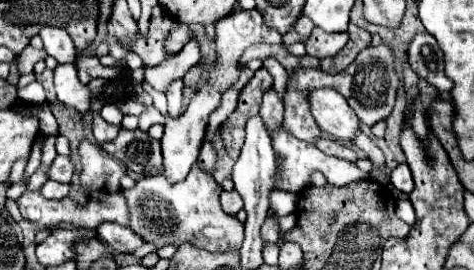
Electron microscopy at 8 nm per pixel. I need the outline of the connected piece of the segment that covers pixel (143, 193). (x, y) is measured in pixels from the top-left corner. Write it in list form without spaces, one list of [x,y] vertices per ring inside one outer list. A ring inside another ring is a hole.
[[[197,163],[189,171],[185,181],[173,185],[163,173],[155,173],[149,177],[141,177],[135,187],[121,189],[127,205],[129,205],[129,227],[143,241],[153,243],[157,247],[175,245],[179,247],[183,241],[197,245],[207,251],[223,253],[223,251],[239,251],[243,241],[243,223],[221,209],[219,195],[221,185],[209,173],[201,173]]]

